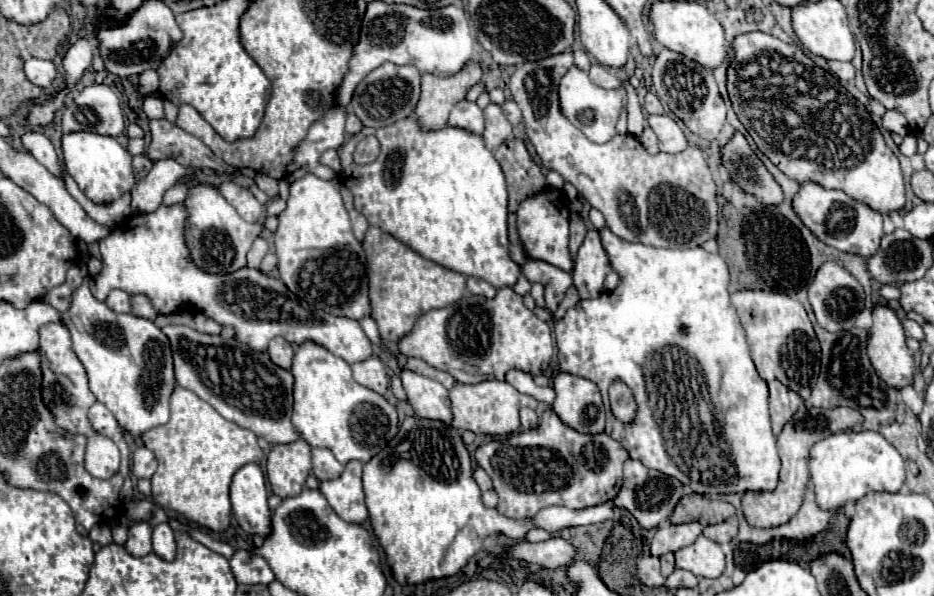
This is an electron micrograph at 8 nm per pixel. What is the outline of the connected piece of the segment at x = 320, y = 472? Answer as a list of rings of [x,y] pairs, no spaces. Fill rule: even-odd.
[[[313,448],[313,474],[323,482],[323,480],[333,480],[341,476],[341,470],[345,468],[331,450],[327,448]]]

